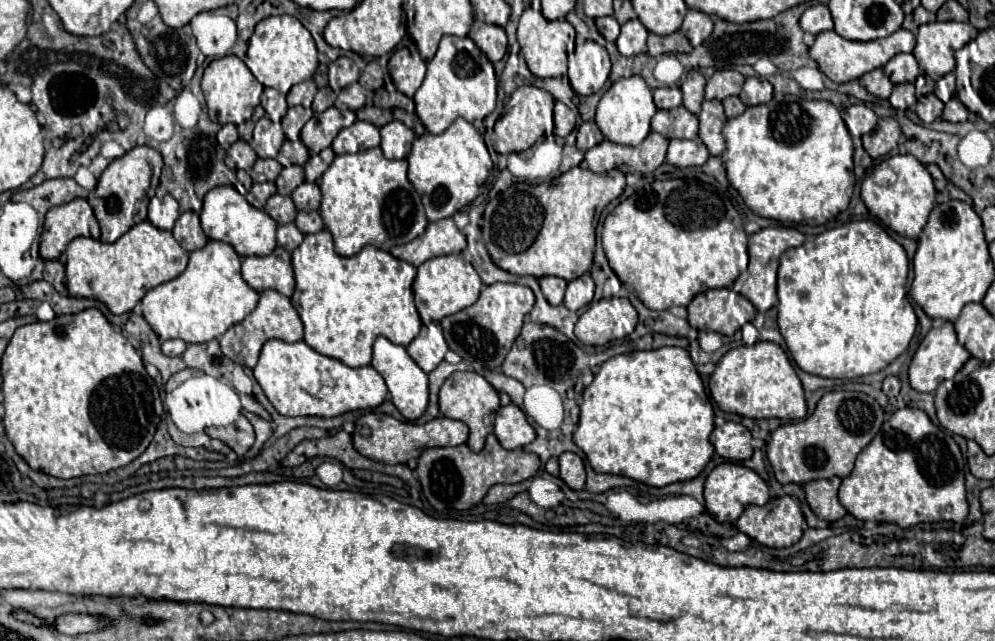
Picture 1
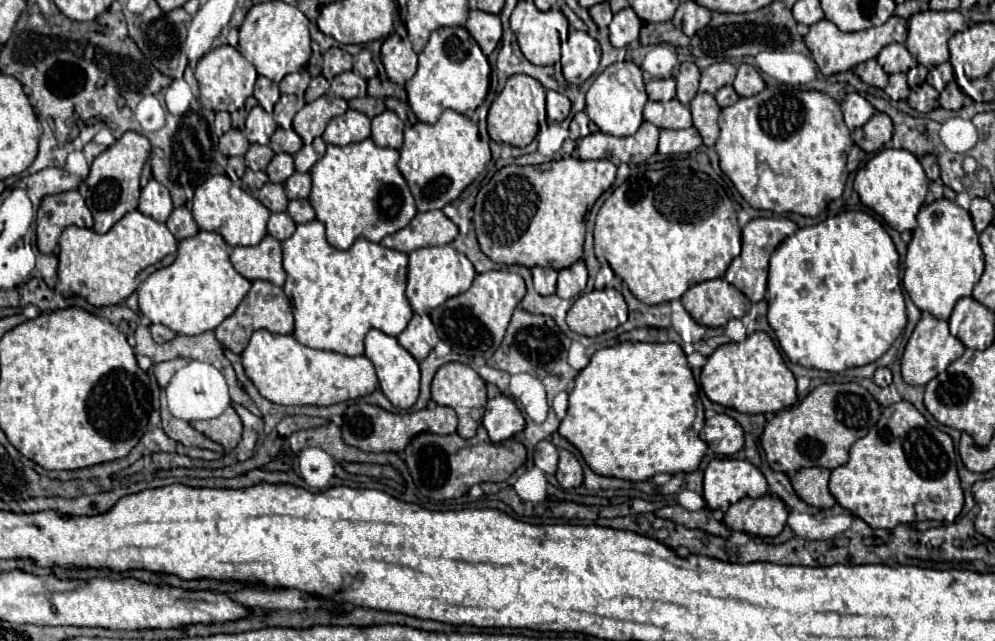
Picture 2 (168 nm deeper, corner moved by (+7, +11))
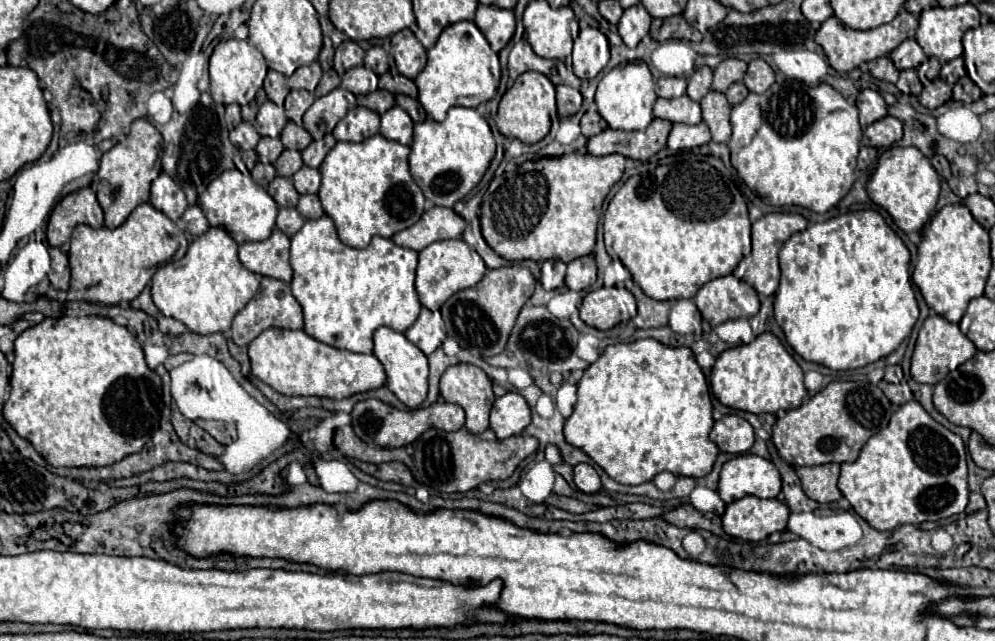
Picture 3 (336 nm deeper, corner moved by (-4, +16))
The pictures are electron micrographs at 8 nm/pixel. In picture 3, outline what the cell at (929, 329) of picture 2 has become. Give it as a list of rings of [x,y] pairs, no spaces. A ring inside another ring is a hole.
[[[931,314],[919,330],[919,338],[917,338],[913,360],[911,360],[911,376],[915,382],[937,384],[959,364],[967,362],[975,352],[977,352],[975,344],[967,336],[963,336],[963,332],[959,330],[959,324],[953,324],[939,314]]]

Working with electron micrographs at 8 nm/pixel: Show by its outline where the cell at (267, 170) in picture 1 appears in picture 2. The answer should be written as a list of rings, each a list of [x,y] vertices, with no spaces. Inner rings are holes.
[[[250,145],[250,149],[244,156],[246,166],[253,171],[266,171],[272,157],[274,153],[268,145]]]

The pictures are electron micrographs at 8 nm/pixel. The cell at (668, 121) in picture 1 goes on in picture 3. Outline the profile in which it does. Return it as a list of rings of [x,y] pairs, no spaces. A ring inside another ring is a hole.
[[[687,94],[667,100],[667,98],[657,98],[653,106],[653,114],[657,118],[669,120],[669,122],[685,122],[685,124],[699,124],[701,122],[701,108],[699,102],[691,100]]]

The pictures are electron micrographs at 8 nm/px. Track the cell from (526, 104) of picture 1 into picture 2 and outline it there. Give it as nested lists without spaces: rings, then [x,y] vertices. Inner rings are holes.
[[[512,75],[500,95],[492,101],[492,107],[487,115],[487,130],[496,143],[506,143],[514,147],[526,147],[539,132],[540,123],[547,122],[546,89],[540,81],[528,75]]]

